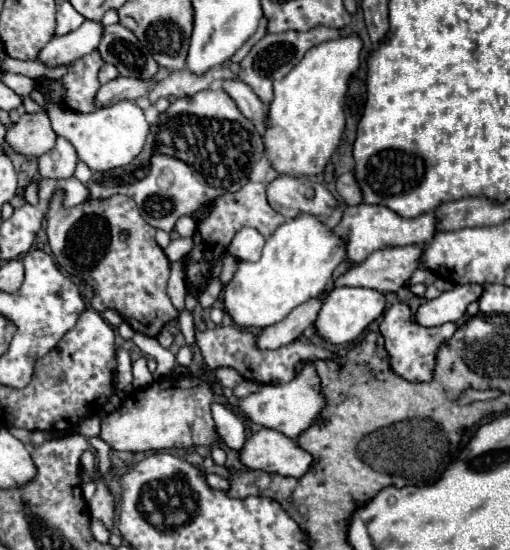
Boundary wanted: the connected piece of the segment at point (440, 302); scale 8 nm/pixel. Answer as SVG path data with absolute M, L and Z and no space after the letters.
M464 284L448 292L442 292L434 300L426 300L414 314L420 326L442 326L446 322L456 322L466 314L466 306L476 302L482 294L482 286Z

